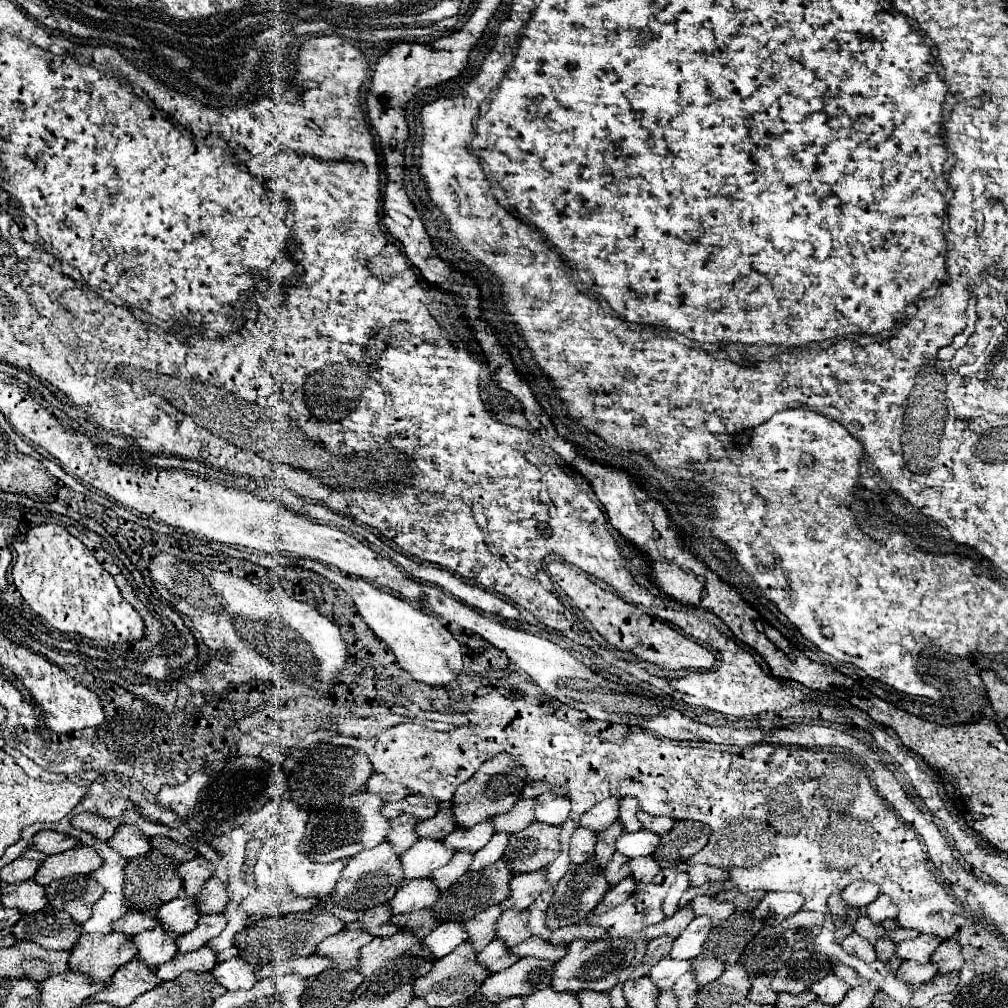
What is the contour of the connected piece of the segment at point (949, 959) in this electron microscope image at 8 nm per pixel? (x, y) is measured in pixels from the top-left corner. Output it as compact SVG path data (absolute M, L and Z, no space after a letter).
M948 939L940 943L940 947L932 955L932 963L938 967L938 973L958 973L962 969L962 955L960 955L960 945L954 939Z

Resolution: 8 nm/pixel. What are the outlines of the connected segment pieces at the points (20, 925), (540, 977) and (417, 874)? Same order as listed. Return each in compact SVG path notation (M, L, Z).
M44 907L36 913L28 913L12 927L16 941L34 941L44 949L66 951L76 945L80 937L80 925L76 925L68 913Z
M518 959L512 967L492 973L488 981L480 985L480 993L492 1003L508 997L528 997L546 985L550 985L554 963L540 959Z
M420 839L408 851L400 855L400 863L404 869L404 879L426 879L430 873L450 861L454 851L444 849L440 841Z

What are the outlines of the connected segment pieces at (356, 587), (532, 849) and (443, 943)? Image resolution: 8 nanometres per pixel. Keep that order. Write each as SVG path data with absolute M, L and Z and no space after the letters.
M306 559L306 569L314 569L322 577L330 579L338 587L342 587L356 603L358 613L362 619L368 623L368 627L376 633L378 639L382 639L392 653L398 657L398 665L412 675L412 679L428 685L444 685L462 673L464 661L462 661L462 649L450 629L440 623L440 619L422 613L420 609L412 607L408 601L390 595L386 591L380 591L372 587L368 581L360 577L346 577L338 569L330 569L318 561L308 561Z
M534 821L524 831L510 835L504 851L508 869L512 873L532 873L550 865L560 853L558 833L560 827Z
M448 921L448 923L442 923L438 925L432 933L428 933L424 939L422 939L422 945L436 957L444 957L448 955L454 947L458 947L460 943L466 941L466 933L462 929L462 923L454 923L454 921Z

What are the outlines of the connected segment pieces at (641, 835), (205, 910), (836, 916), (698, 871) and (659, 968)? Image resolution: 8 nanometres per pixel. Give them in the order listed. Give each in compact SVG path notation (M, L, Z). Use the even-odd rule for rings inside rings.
M636 831L636 833L622 833L616 839L616 851L624 853L628 859L650 855L656 845L660 843L660 837L648 831Z
M220 855L218 858L212 858L210 867L212 867L212 875L210 875L210 879L204 883L204 887L202 887L202 891L198 893L198 897L196 897L196 909L198 909L198 913L200 915L208 915L208 913L222 913L224 911L224 907L226 907L226 903L228 903L228 897L226 897L226 887L216 879L216 877L212 877L213 875L213 866L216 865L224 865L224 861L220 859Z
M834 893L828 899L828 911L830 911L834 927L836 927L836 939L842 941L844 937L848 937L852 933L852 925L856 923L856 919L860 915L860 909L844 905L840 893Z
M692 865L688 867L688 877L690 877L690 885L702 885L702 883L720 883L728 879L728 873L718 869L718 867L710 867L710 865Z
M662 959L660 963L656 963L656 965L650 969L648 979L656 985L658 991L668 991L668 989L672 989L672 985L676 983L676 979L690 969L690 965L692 965L690 961Z

